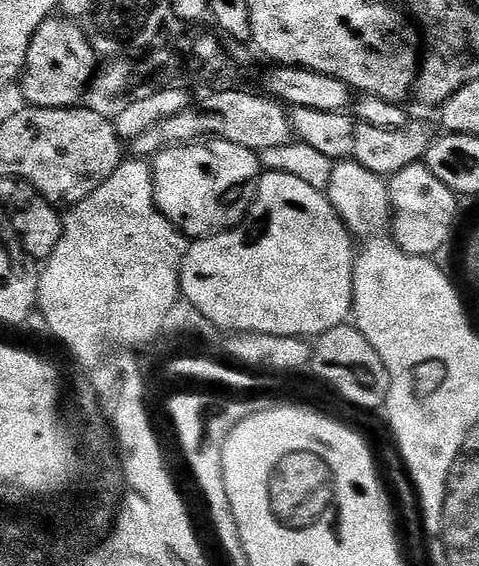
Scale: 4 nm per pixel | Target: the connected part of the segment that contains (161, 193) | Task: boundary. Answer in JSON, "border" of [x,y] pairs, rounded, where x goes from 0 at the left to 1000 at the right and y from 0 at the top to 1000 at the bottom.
{"border":[[[447,244],[436,251],[374,254],[370,261],[344,261],[319,277],[317,302],[322,355],[342,385],[351,385],[351,392],[359,392],[382,417],[420,420],[445,417],[451,410],[474,410],[478,403],[495,403],[511,389],[534,337],[530,323],[543,311],[543,276],[524,261]]]}

